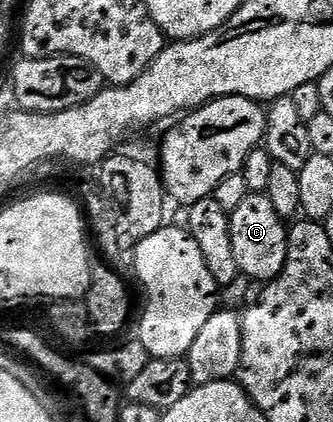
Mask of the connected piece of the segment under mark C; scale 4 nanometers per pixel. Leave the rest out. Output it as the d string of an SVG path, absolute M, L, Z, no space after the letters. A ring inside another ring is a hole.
M252 192L238 204L236 210L231 211L232 243L234 244L234 258L241 275L257 278L260 284L277 278L284 271L288 263L289 227L285 219L274 208L267 193Z

